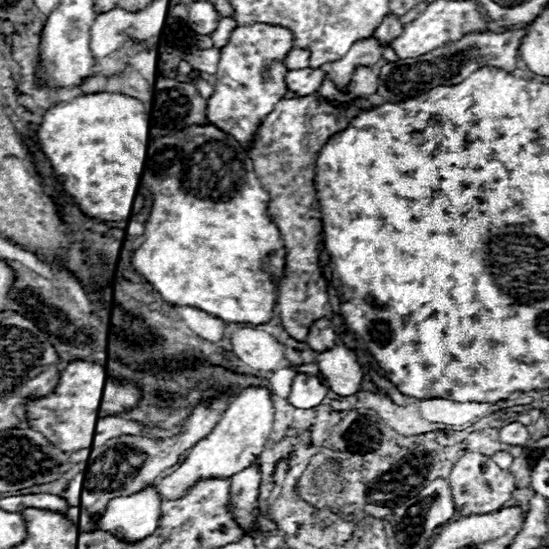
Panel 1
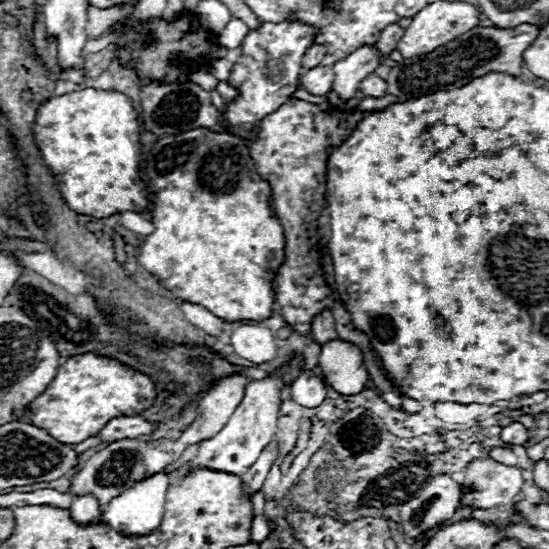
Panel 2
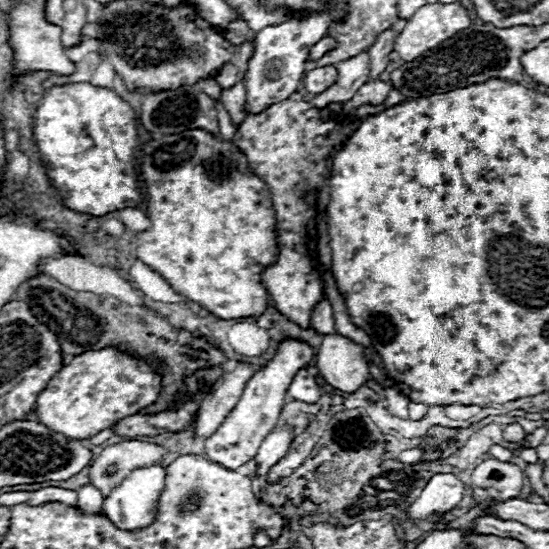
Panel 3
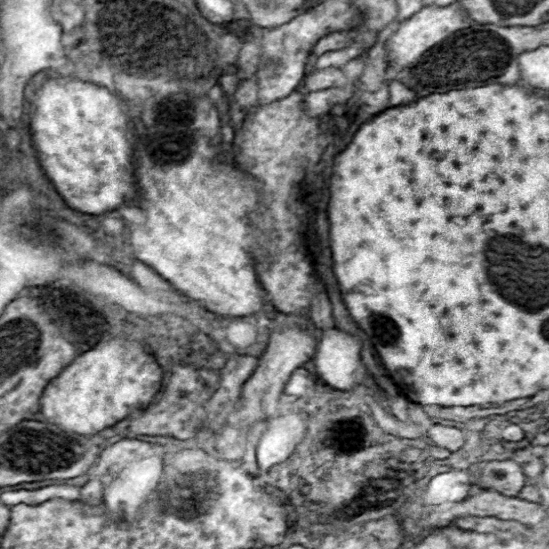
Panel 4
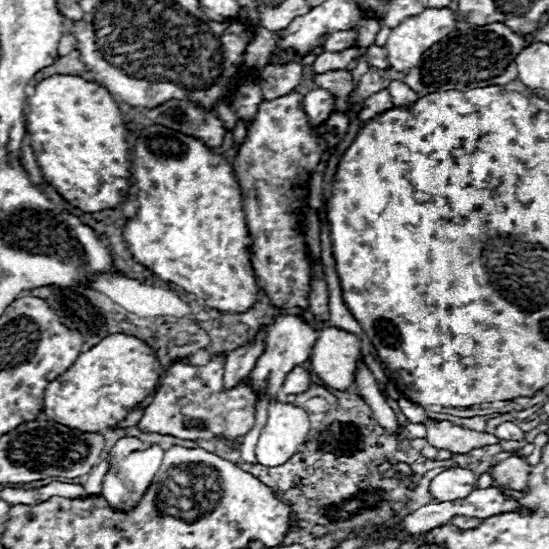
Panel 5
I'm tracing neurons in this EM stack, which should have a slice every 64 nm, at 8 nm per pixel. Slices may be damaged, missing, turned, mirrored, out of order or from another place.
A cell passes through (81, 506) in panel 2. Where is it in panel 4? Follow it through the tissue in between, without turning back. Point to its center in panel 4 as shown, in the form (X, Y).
(93, 492)

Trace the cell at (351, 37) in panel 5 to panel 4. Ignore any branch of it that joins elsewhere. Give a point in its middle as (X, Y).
(333, 42)

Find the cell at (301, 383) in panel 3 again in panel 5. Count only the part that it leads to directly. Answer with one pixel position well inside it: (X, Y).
(299, 381)

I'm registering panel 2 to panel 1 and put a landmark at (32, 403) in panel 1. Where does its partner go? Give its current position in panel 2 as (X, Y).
(25, 402)

